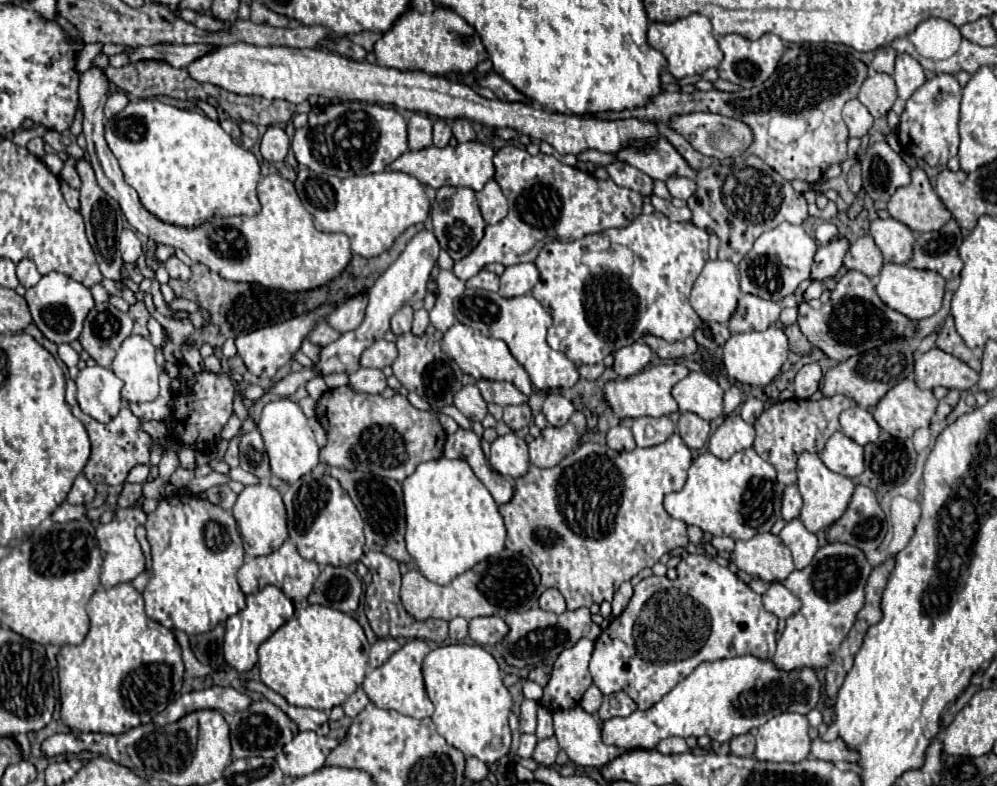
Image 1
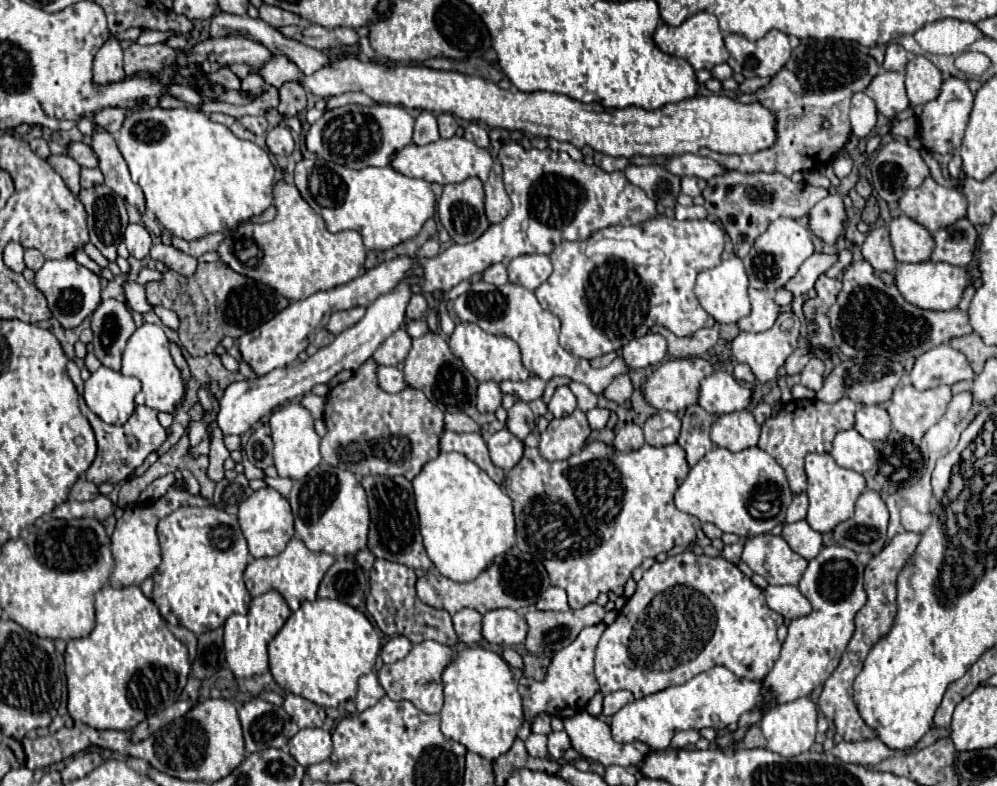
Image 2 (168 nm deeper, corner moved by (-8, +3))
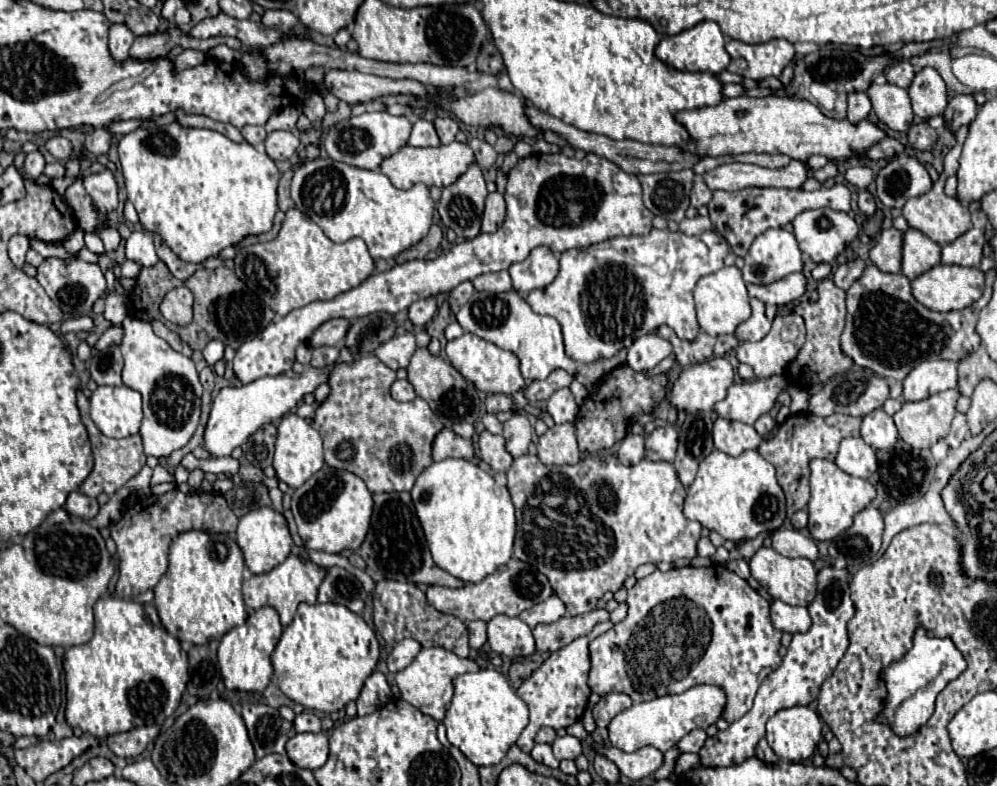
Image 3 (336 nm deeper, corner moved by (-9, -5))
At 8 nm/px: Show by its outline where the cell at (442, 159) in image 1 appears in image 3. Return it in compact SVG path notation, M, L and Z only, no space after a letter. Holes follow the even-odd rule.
M449 143L449 145L439 145L439 147L411 147L405 145L401 147L397 153L385 157L385 161L381 163L381 173L389 177L389 181L397 187L397 189L409 189L415 183L425 183L427 187L435 185L435 187L447 187L451 183L457 181L459 175L463 175L469 167L469 163L473 163L473 151L469 149L469 145L465 143Z

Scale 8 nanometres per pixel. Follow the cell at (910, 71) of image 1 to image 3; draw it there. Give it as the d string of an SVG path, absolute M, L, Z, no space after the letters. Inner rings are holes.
M925 67L915 75L909 87L909 99L913 103L913 113L921 119L943 115L949 101L945 81L933 67Z

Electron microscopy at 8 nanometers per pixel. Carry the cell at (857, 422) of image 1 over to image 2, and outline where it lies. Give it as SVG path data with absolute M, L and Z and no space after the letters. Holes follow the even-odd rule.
M862 405L856 411L854 429L868 441L884 441L890 433L890 417L884 407Z

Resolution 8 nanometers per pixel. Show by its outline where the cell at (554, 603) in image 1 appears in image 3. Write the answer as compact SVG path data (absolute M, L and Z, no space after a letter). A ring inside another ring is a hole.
M551 595L547 601L531 607L531 609L525 609L519 615L519 619L525 621L529 627L535 627L541 623L553 623L553 621L561 619L565 613L567 613L567 609L565 609L563 601L557 595Z

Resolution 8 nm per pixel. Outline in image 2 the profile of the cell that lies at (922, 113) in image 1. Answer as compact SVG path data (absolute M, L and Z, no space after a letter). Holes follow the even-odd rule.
M948 77L942 83L940 95L924 105L924 111L918 117L918 127L920 127L920 141L930 153L948 155L960 149L962 139L964 139L964 129L968 123L968 115L972 111L972 101L974 101L974 95L968 89L968 83L958 77Z

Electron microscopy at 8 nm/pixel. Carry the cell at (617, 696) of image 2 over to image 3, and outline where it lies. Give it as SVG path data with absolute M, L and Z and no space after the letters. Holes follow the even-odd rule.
M607 693L599 699L599 703L593 707L593 719L597 727L607 727L609 721L621 713L623 709L631 707L631 697L625 693Z

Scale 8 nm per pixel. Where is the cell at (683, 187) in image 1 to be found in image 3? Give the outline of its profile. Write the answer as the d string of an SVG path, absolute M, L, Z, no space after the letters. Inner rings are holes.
M697 175L695 177L695 185L693 185L693 193L691 193L691 205L695 209L699 209L701 205L707 205L711 201L711 195L713 195L713 191L705 185L703 177Z

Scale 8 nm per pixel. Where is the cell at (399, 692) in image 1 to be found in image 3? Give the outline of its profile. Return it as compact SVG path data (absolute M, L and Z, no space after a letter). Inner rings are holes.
M429 647L429 649L421 649L419 655L413 659L413 663L395 675L395 681L401 691L401 699L417 707L421 713L431 715L435 721L441 721L453 697L453 679L459 677L461 673L469 673L477 669L479 665L473 659L461 659L447 649Z

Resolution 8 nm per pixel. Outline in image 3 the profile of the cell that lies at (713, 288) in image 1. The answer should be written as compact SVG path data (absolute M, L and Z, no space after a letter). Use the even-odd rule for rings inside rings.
M723 267L717 273L705 275L697 281L695 287L695 303L697 303L697 321L699 327L709 335L723 335L733 333L735 327L749 319L751 307L749 307L749 295L745 289L745 281L741 277L741 271L733 267Z

